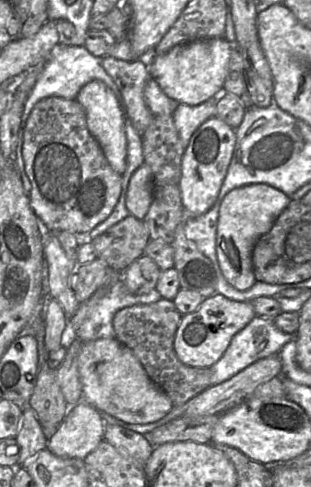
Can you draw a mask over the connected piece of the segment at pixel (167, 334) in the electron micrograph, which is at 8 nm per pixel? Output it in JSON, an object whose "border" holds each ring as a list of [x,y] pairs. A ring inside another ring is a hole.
{"border":[[[161,298],[151,304],[137,304],[119,310],[113,318],[115,339],[129,348],[147,375],[171,400],[180,406],[211,386],[210,368],[193,368],[183,364],[174,351],[174,338],[182,314],[173,300]]]}

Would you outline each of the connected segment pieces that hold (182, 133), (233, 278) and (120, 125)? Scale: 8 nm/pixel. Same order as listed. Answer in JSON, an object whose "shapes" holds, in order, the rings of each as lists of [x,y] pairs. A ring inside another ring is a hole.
{"shapes":[[[[216,99],[195,106],[177,104],[173,114],[174,125],[185,149],[199,126],[214,116],[216,116]]],[[[265,183],[250,184],[235,188],[224,197],[219,210],[216,254],[225,279],[235,289],[246,291],[257,281],[252,264],[252,251],[254,245],[262,235],[266,234],[272,228],[275,220],[287,207],[290,201],[290,196]]],[[[92,80],[80,89],[76,101],[85,110],[87,127],[99,143],[107,161],[122,176],[127,168],[127,139],[124,115],[114,93],[102,81]]]]}

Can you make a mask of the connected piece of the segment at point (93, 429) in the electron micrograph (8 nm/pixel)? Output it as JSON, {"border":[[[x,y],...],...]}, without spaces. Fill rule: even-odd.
{"border":[[[80,401],[70,406],[59,429],[48,440],[47,450],[58,457],[84,460],[104,440],[105,425],[97,409]]]}

